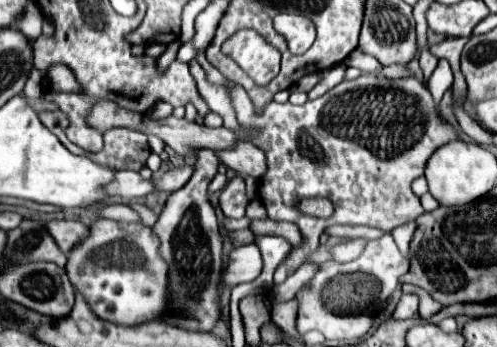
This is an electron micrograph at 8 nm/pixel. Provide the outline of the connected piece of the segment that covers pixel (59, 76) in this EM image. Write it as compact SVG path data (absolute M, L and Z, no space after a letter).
M57 63L57 65L53 65L49 71L47 71L47 77L49 77L49 87L53 89L53 91L61 91L61 93L65 93L65 91L71 91L71 93L79 93L81 89L79 89L79 81L75 79L75 75L73 75L73 71L69 71L65 65L61 65L61 63Z

